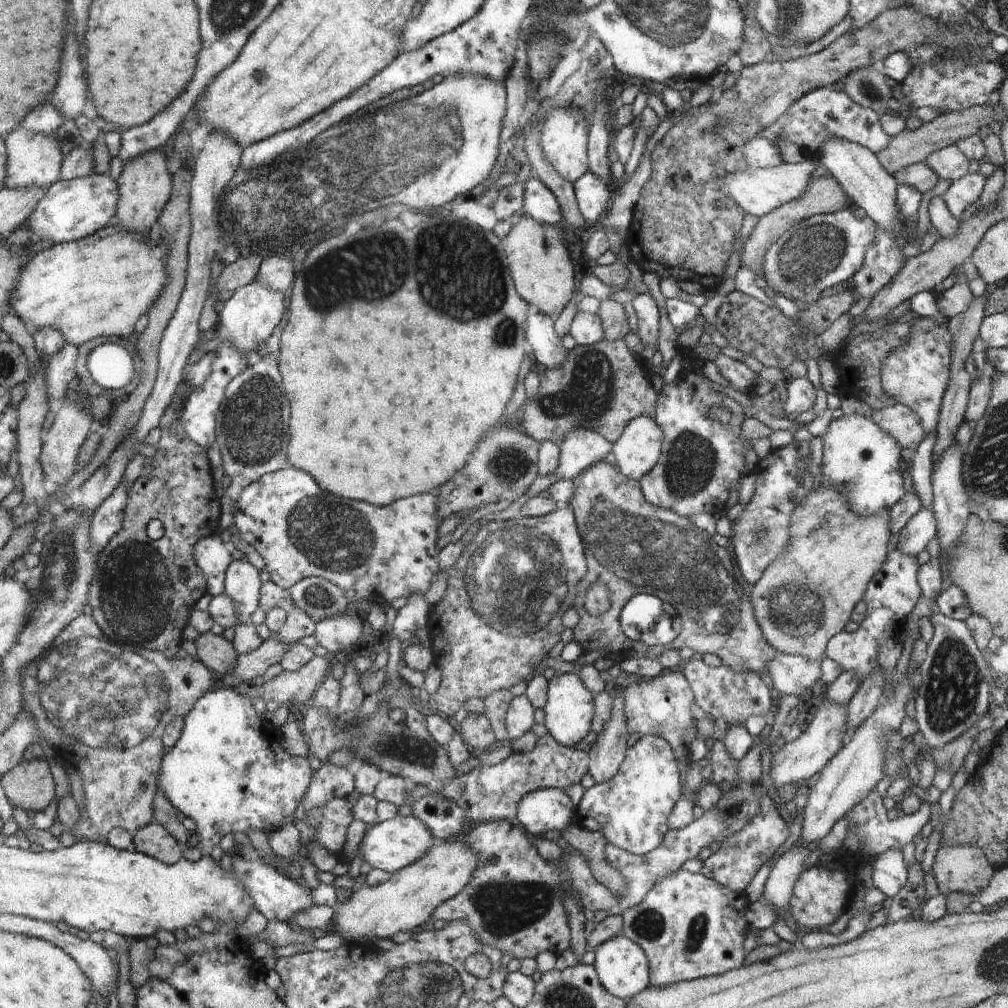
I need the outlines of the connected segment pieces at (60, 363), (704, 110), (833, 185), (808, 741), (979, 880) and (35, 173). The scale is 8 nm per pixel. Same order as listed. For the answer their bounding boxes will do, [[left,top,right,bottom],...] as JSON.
[[47,342,78,404],[627,5,990,293],[741,174,851,273],[770,701,847,786],[933,845,994,898],[6,126,62,188]]

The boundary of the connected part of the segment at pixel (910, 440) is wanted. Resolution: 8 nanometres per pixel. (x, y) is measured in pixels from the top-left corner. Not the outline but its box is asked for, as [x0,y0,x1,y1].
[872,403,926,454]

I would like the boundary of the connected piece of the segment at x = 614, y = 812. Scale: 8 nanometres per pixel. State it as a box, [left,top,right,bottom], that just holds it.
[576,735,680,855]

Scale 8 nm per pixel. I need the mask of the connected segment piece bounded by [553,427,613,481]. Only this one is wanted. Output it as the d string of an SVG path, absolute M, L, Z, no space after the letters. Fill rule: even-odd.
M576 427L558 445L561 453L553 474L558 481L573 481L576 475L604 459L613 444L593 430Z

